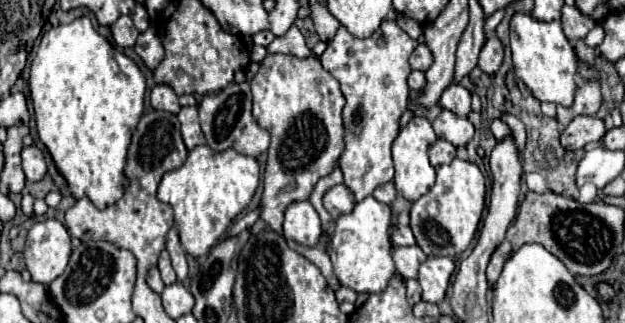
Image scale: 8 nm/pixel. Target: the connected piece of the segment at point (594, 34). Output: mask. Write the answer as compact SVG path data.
M595 25L595 27L589 31L589 35L585 37L585 43L587 43L589 47L597 49L597 45L603 41L603 37L605 37L605 31L603 31L603 27L601 27L601 25Z

